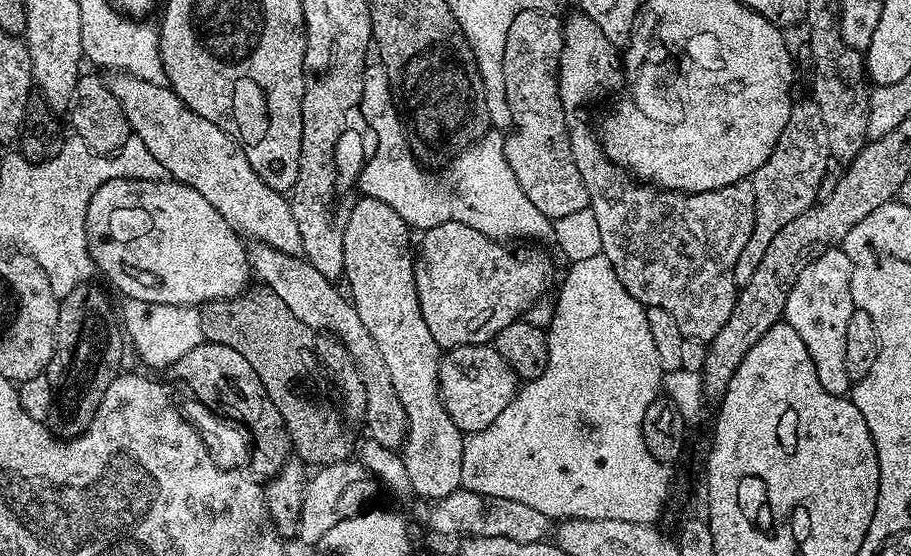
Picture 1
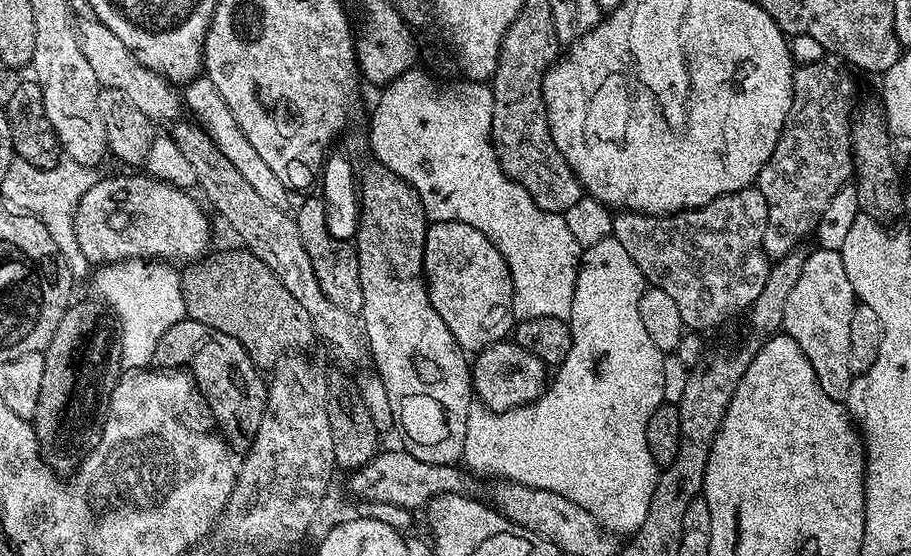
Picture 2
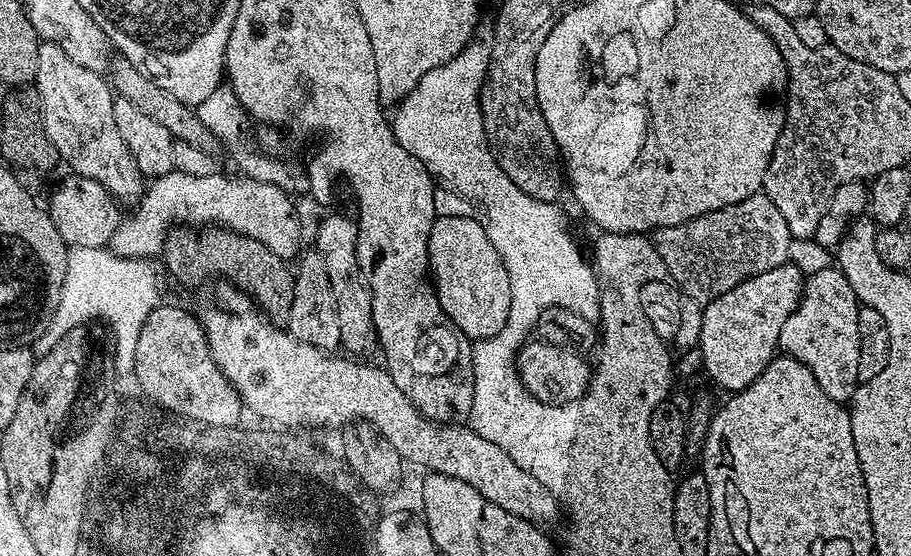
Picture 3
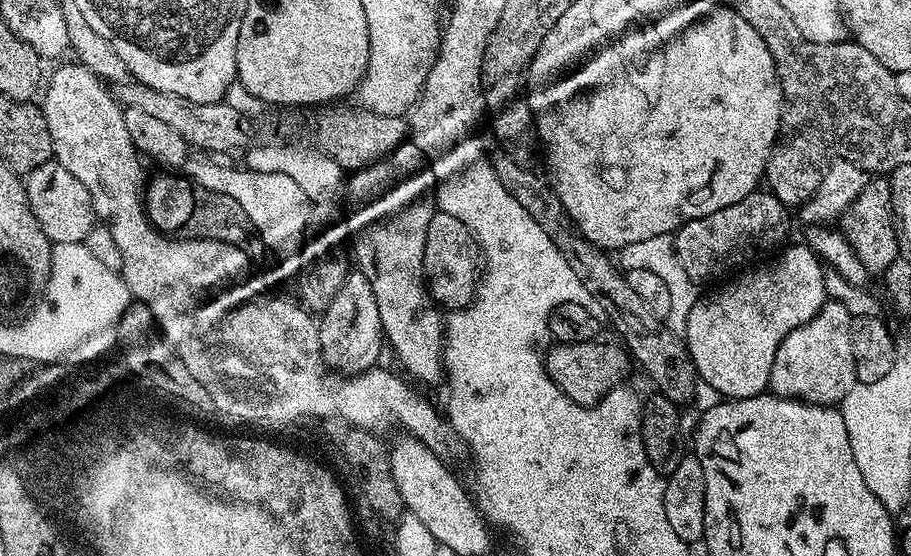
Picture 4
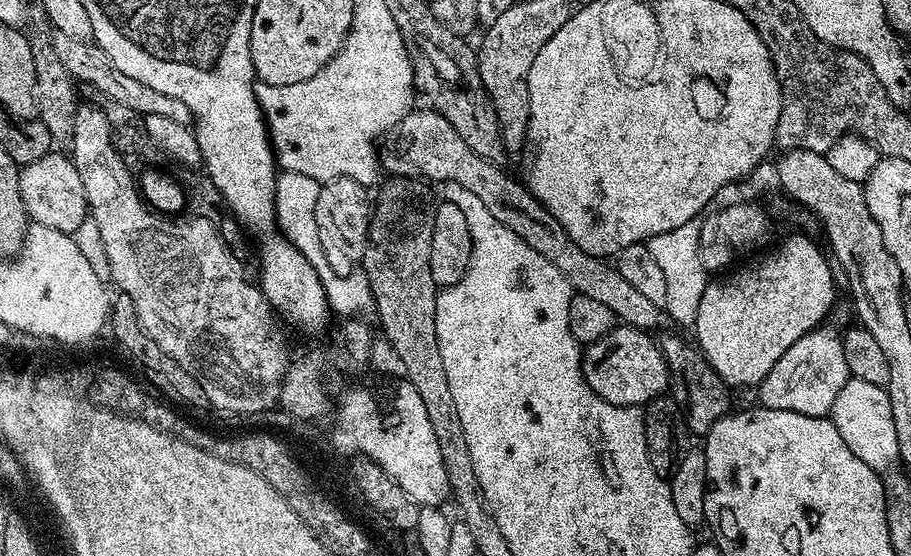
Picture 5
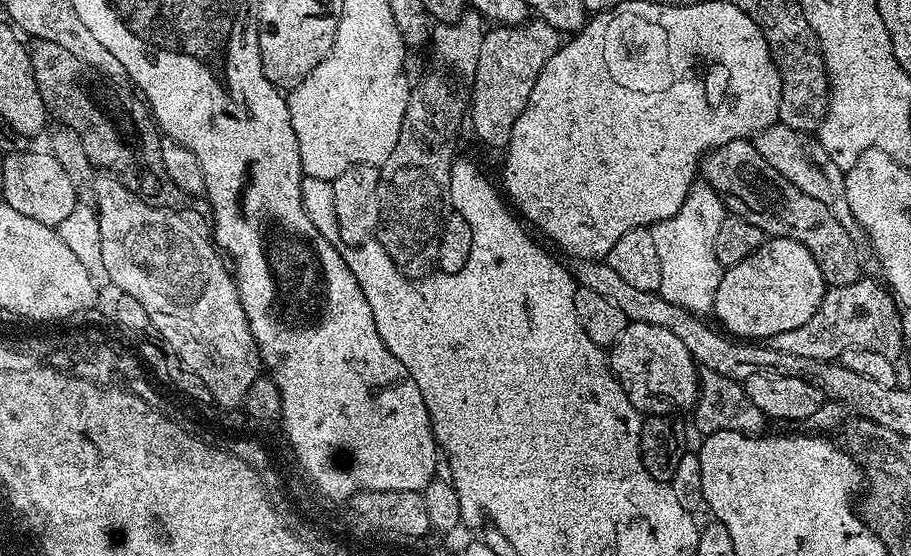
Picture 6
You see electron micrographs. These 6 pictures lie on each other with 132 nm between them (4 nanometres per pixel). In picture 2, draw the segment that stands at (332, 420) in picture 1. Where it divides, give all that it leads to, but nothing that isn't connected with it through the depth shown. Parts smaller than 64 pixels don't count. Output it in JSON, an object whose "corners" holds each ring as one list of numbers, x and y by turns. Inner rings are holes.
{"corners":[[239,251,220,252,217,256,209,255,199,262,189,263,183,269,180,285,184,311,187,319,202,322,214,330,222,330,222,334,230,334,230,338,237,340,247,350,248,357,257,368,268,370,281,359,282,354,304,350,300,348,306,347,314,340,312,319,310,314,306,314,306,310,302,310,302,306,298,306,298,298,294,298,294,294,290,294,290,290,286,290,286,286,278,282,278,278,270,270,270,266,266,266,266,262,259,260,253,252]]}

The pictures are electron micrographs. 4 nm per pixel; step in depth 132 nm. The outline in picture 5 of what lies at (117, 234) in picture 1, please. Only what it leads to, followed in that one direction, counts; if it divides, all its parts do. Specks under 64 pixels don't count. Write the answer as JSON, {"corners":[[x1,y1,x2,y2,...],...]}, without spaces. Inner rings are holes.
{"corners":[[53,150,20,168,18,190,22,190,22,206,29,221,38,226,50,226,50,230,62,230,73,234,84,219,90,216,88,199,82,190,82,178,74,166,71,155,64,156,59,150]]}

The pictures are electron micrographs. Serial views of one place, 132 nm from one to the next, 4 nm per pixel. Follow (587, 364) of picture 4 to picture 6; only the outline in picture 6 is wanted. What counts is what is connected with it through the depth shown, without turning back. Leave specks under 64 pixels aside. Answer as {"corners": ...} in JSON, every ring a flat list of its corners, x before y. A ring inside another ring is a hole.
{"corners":[[630,322,611,345,610,367,632,405,642,414,671,416,696,407,696,395,700,392,698,365,682,338,662,330,662,326]]}

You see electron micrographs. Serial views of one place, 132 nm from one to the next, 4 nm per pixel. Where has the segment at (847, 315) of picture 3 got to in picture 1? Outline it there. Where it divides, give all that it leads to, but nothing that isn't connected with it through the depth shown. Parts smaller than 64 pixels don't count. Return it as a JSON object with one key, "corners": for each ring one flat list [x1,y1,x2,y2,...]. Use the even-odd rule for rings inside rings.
{"corners":[[843,247,827,248,798,274,798,282,794,282,784,307,783,319,802,337,822,390,835,396,848,396,854,383,850,374,846,374,846,325,854,310,851,277,852,263]]}

